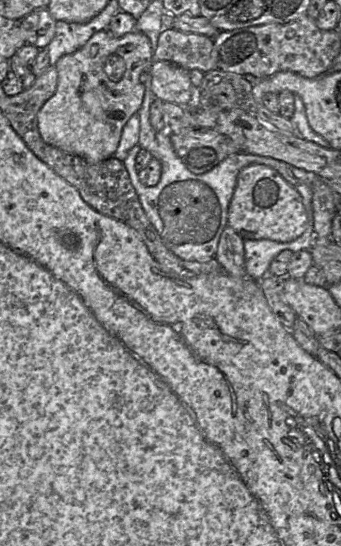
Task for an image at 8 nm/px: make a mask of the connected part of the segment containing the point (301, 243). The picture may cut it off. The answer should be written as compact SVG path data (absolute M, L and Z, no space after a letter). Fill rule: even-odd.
M145 73L144 84L146 87L145 96L138 111L140 120L139 141L137 145L129 150L123 162L148 219L171 252L186 261L206 262L214 258L220 236L228 225L228 208L236 187L238 174L241 169L252 164L262 164L276 170L299 192L307 211L308 228L299 238L289 242L292 245L288 247L288 250L295 253L311 249L316 240L312 214L312 183L314 175L286 162L249 153L231 154L206 173L192 173L176 155L170 140L172 133L166 128L157 132L152 127L150 123L150 107L157 98L151 90L149 73ZM141 149L150 152L152 157L161 163L161 177L154 186L146 186L138 178L135 162Z

